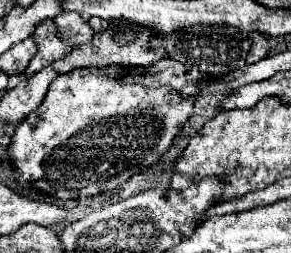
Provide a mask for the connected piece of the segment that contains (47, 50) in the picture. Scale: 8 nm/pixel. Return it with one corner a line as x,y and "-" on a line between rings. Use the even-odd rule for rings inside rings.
52,18
40,22
36,26
32,38
34,38
38,50
36,50
34,58
30,60
26,72
24,72
26,78
32,78
32,74
36,74
38,70
52,66
52,62
64,58
64,54
70,54
70,50
72,50
72,46
58,34
56,22

